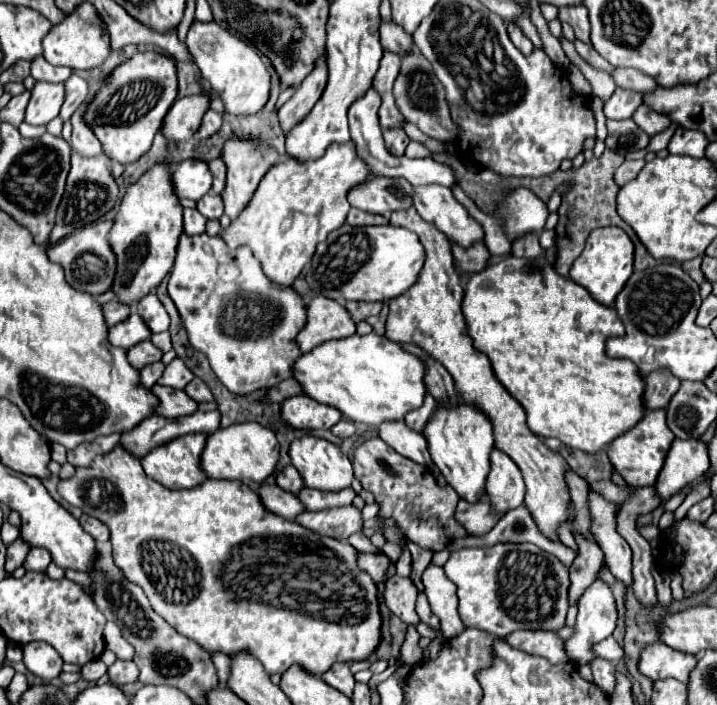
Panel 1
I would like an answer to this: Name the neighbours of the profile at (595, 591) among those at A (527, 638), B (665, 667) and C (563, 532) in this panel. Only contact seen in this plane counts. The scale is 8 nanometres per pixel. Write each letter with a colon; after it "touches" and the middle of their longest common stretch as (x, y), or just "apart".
A: touches (566, 650)
B: apart
C: apart

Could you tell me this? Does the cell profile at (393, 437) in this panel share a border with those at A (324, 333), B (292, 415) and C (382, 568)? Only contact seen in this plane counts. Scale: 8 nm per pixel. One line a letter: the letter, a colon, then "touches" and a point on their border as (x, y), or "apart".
A: apart
B: apart
C: apart

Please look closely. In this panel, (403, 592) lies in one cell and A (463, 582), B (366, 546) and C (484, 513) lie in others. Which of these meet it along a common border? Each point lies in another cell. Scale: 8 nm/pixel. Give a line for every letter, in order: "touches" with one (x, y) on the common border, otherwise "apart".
A: apart
B: apart
C: apart

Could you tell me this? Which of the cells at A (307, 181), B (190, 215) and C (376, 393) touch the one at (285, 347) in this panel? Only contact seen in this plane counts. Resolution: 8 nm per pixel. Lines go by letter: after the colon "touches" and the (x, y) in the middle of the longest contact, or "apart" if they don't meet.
A: touches (256, 257)
B: touches (193, 234)
C: touches (295, 363)

